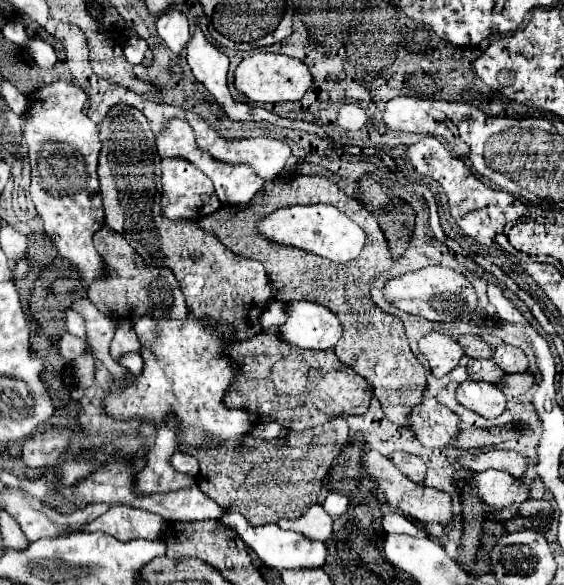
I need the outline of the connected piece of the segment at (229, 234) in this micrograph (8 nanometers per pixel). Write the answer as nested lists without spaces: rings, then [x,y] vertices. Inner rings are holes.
[[[301,175],[293,179],[275,179],[267,181],[263,189],[255,193],[255,197],[247,205],[223,205],[217,209],[217,213],[211,213],[207,217],[199,219],[199,227],[205,231],[213,231],[219,241],[231,249],[235,255],[261,261],[265,265],[271,293],[275,299],[283,301],[315,301],[319,305],[329,307],[337,313],[343,335],[335,345],[335,353],[341,363],[355,369],[359,375],[363,375],[371,387],[375,389],[375,397],[379,399],[385,417],[391,423],[397,423],[401,427],[407,427],[407,421],[411,421],[411,409],[415,403],[421,401],[425,389],[427,389],[427,373],[425,367],[419,363],[419,359],[413,355],[407,337],[405,327],[397,315],[383,313],[373,301],[371,301],[371,289],[379,275],[389,271],[393,267],[393,257],[389,251],[389,243],[371,211],[367,211],[357,199],[347,197],[337,183],[325,185],[315,183],[323,181],[321,175]],[[309,203],[331,203],[337,209],[345,211],[349,219],[355,219],[355,223],[365,231],[367,241],[363,247],[363,253],[349,261],[349,263],[333,263],[319,255],[305,253],[301,249],[275,245],[271,241],[265,241],[257,233],[257,223],[261,217],[273,213],[279,207],[291,207],[291,205],[309,205]]]

